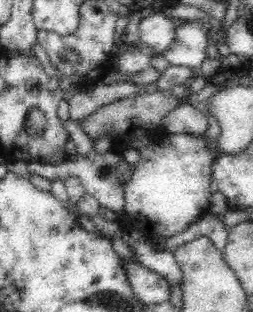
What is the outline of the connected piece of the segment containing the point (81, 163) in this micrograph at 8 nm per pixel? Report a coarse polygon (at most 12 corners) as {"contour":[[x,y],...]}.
{"contour":[[93,148],[59,165],[27,163],[51,182],[78,177],[100,206],[125,204],[117,175],[123,153]]}

